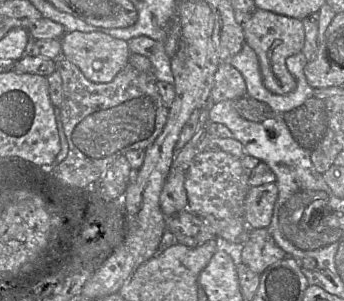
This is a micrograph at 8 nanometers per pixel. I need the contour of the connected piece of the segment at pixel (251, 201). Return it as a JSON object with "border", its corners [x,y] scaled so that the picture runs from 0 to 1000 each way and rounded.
{"border":[[[799,605],[724,625],[712,661],[712,734],[727,761],[782,754],[805,654]]]}

